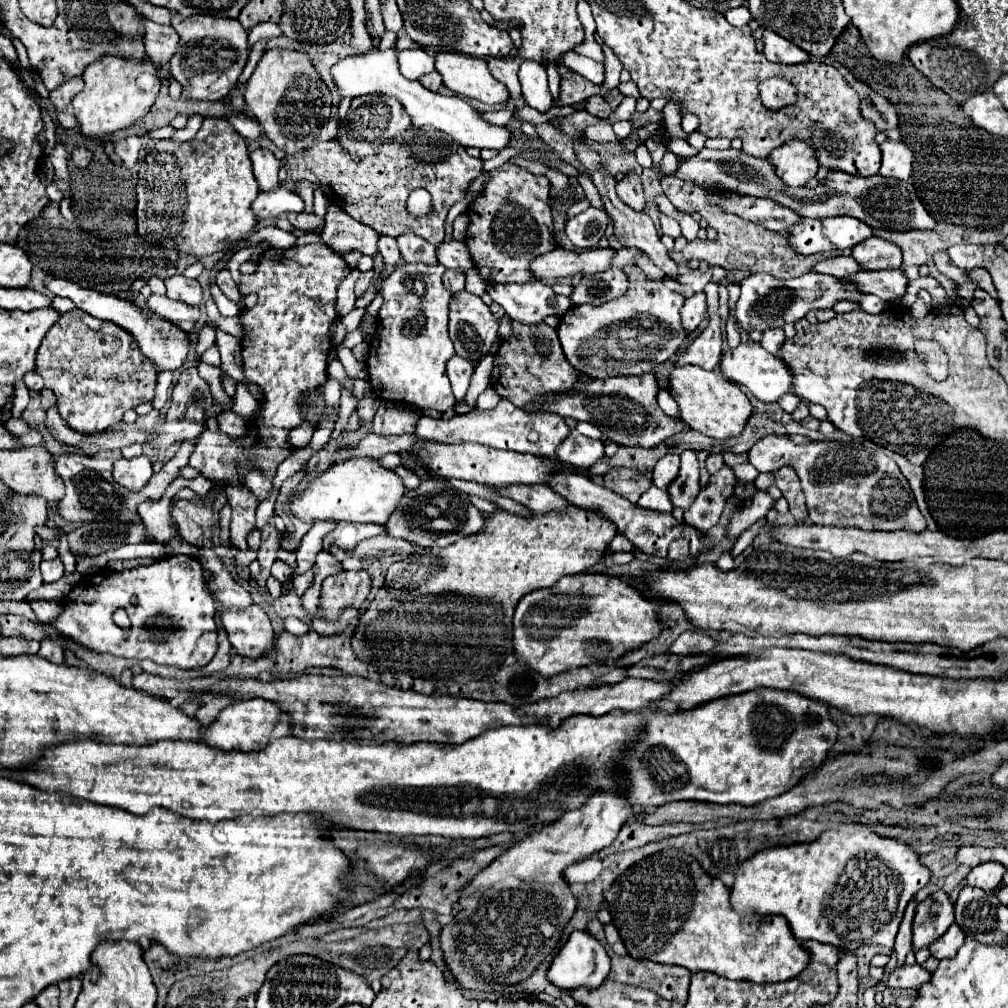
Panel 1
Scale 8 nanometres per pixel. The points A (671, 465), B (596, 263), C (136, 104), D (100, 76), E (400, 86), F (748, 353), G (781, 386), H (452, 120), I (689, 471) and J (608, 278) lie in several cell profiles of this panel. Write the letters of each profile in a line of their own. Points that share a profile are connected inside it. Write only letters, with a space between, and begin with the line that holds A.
A
B
C D
E H
F G
I
J

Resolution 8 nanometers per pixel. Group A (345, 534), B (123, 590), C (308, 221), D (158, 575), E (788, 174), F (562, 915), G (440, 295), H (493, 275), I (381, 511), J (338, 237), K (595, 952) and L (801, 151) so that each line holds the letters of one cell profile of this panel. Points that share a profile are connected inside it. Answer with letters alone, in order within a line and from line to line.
A
B D
C
E L
F
G
H
I
J
K

